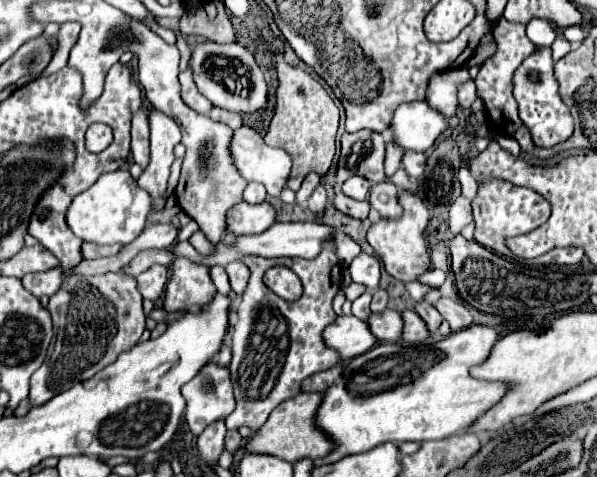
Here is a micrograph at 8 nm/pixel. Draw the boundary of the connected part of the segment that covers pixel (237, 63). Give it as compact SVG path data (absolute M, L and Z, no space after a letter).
M198 42L192 46L190 66L194 72L194 82L198 90L218 108L236 112L236 114L254 114L266 108L268 84L262 68L256 64L252 52L238 44L216 44L216 42Z

